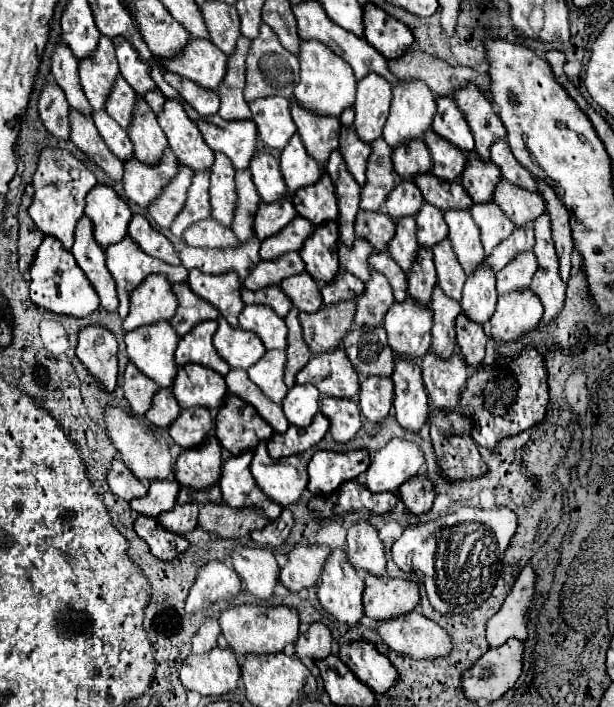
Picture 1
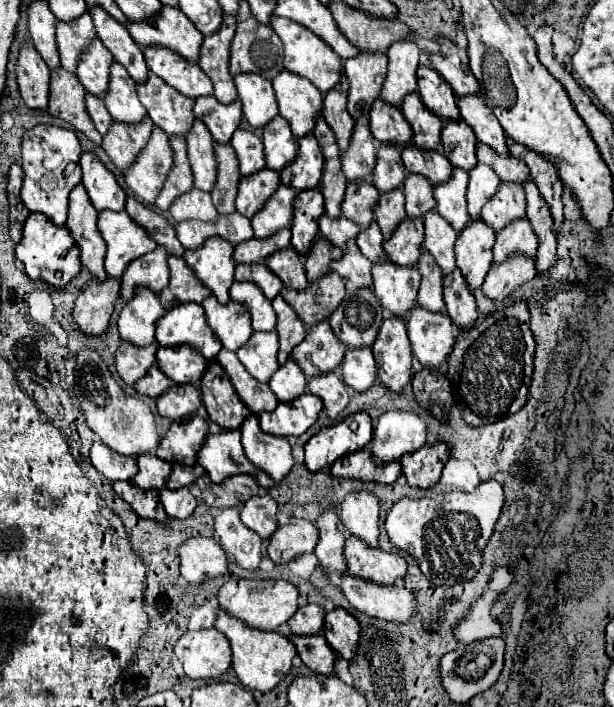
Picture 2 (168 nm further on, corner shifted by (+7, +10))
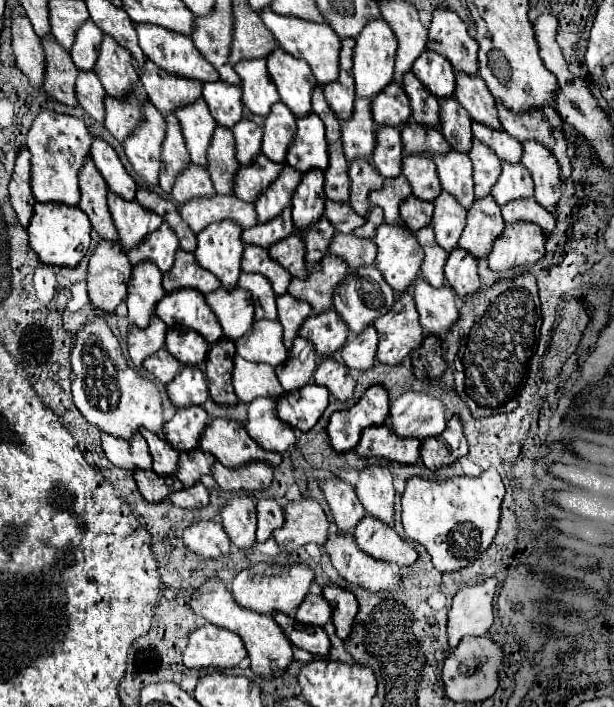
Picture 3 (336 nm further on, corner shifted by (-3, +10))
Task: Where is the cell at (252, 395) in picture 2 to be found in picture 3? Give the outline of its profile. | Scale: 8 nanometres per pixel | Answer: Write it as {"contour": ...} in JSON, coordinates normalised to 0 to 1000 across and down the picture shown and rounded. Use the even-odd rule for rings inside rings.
{"contour":[[[388,501],[381,504],[378,546],[394,569],[410,569],[423,560],[453,566],[463,554],[463,549],[453,543],[453,535],[446,532],[446,521],[440,521],[436,515],[404,512]]]}

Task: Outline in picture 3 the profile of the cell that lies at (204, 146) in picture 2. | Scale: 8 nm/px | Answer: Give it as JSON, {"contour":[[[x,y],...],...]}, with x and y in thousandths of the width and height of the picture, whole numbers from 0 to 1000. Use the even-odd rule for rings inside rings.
{"contour":[[[322,139],[316,147],[287,153],[283,164],[293,173],[313,229],[336,235],[336,209],[345,198],[345,187],[352,178],[342,156],[336,153],[336,144],[329,139]]]}

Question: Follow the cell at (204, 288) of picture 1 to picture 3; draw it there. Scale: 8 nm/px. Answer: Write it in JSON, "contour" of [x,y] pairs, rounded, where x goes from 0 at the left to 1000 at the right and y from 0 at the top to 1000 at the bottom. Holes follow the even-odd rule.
{"contour":[[[378,311],[342,317],[322,331],[322,351],[316,356],[322,373],[342,382],[368,410],[384,407],[391,390],[391,368],[397,356],[394,322]]]}

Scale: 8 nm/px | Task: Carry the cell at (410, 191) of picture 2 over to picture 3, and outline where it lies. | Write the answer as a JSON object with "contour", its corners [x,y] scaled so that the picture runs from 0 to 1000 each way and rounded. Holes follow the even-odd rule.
{"contour":[[[658,221],[655,246],[664,252],[674,277],[684,283],[710,283],[720,272],[710,232],[700,221]]]}

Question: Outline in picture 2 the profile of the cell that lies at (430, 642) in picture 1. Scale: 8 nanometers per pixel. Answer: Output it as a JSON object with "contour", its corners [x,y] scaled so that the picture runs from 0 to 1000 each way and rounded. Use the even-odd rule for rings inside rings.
{"contour":[[[560,812],[554,832],[580,863],[616,877],[655,883],[661,877],[671,877],[671,871],[678,871],[681,866],[674,840],[661,835],[655,826],[616,829]]]}

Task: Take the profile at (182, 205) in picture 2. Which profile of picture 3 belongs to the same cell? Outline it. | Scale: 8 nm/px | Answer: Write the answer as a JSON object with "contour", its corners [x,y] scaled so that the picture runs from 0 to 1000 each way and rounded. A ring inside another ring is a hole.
{"contour":[[[309,229],[283,255],[280,277],[287,286],[300,289],[309,280],[329,280],[329,277],[349,277],[345,255],[332,235],[322,235]]]}

